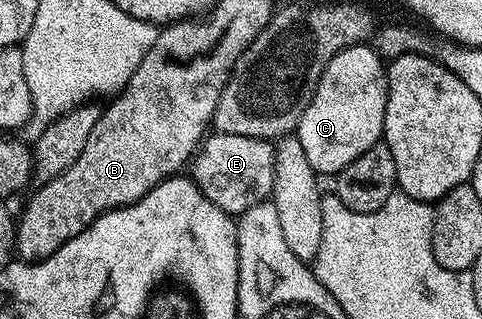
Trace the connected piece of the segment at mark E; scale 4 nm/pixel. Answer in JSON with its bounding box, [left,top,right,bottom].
[190,132,276,214]

